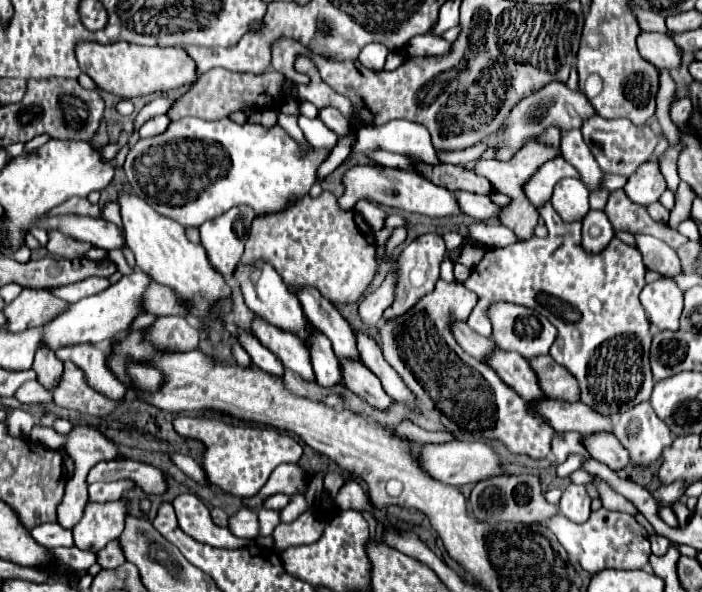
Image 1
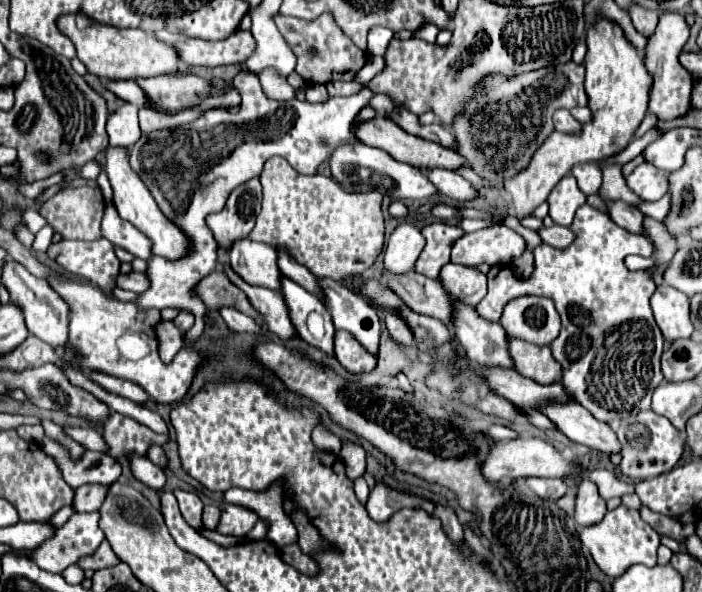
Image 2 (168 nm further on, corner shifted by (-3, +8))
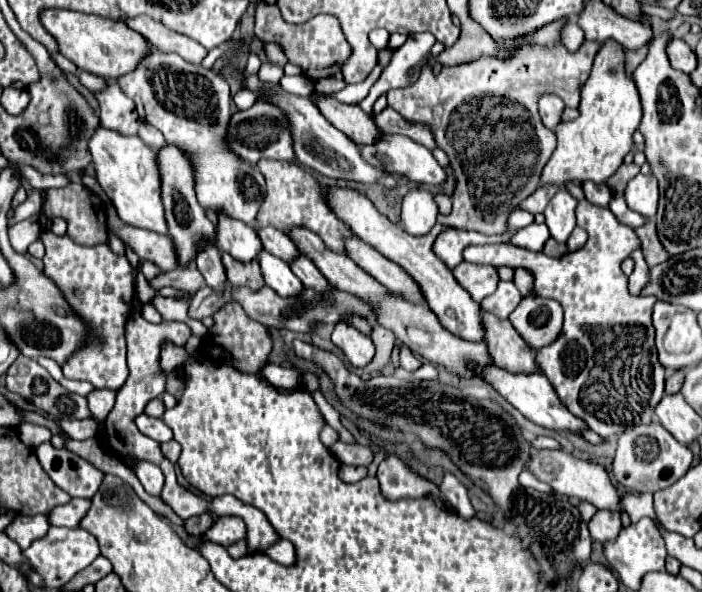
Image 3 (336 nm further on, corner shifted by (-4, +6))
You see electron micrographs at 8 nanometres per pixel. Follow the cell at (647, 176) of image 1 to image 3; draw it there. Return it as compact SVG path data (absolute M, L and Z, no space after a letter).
M637 174L625 190L625 202L631 210L639 212L645 218L653 218L657 212L657 200L659 200L659 188L657 178L651 174Z

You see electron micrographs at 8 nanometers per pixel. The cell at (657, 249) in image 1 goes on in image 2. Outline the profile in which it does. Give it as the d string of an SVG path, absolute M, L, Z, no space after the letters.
M610 202L610 204L608 204L608 214L610 214L610 218L612 218L618 226L626 228L628 232L650 238L648 232L644 230L644 224L642 224L642 218L644 218L644 216L642 216L642 212L640 212L638 208L628 206L628 204L624 204L624 202Z

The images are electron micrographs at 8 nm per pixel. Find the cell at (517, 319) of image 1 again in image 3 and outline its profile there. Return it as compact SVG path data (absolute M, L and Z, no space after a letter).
M531 294L519 302L509 320L523 340L539 350L557 340L563 326L563 308L555 300Z

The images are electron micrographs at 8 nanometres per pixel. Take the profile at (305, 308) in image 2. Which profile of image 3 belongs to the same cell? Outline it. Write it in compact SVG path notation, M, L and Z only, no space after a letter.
M261 250L257 262L261 266L261 274L265 278L265 284L271 286L277 294L281 294L281 296L301 294L301 290L303 290L301 280L291 272L291 268L285 260L269 254L267 250Z

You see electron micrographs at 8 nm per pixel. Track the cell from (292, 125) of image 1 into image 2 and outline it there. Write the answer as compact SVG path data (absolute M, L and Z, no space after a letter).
M264 70L258 74L260 84L264 88L264 94L272 100L294 100L296 92L294 88L280 76L276 76L274 70Z

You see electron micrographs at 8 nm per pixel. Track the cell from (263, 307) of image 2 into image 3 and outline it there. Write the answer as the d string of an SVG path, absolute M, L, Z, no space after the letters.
M221 252L221 258L223 258L225 272L227 272L227 280L231 284L235 284L235 286L247 286L251 290L259 290L261 286L265 286L257 262L237 262L227 252Z

